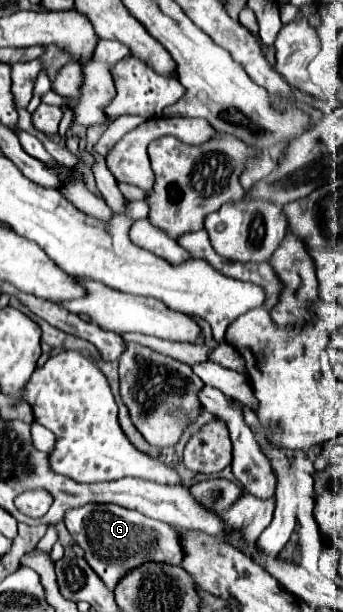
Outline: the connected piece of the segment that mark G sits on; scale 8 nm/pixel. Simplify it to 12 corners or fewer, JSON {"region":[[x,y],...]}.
{"region":[[118,504],[64,522],[106,588],[146,562],[180,566],[176,526]]}

